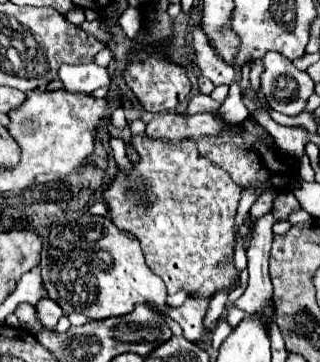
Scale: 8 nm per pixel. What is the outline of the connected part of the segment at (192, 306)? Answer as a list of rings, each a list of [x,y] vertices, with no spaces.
[[[189,297],[181,307],[167,307],[167,315],[171,315],[183,329],[183,337],[191,343],[199,343],[207,333],[203,319],[211,297]]]

